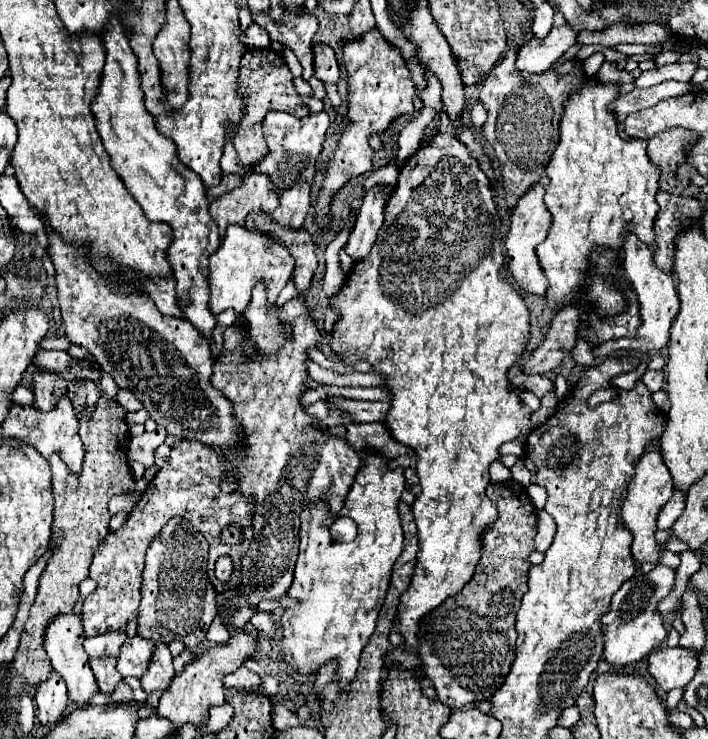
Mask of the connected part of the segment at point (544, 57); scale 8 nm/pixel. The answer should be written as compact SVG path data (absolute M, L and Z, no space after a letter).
M572 25L552 27L544 39L530 37L518 51L516 67L526 73L542 73L576 43L576 37Z

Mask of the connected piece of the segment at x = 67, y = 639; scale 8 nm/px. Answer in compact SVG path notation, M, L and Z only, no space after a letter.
M76 611L58 613L44 629L44 649L52 661L52 667L62 675L62 679L68 685L68 697L70 701L78 703L78 707L86 705L92 695L98 693L98 685L94 679L94 673L88 665L88 655L82 647L84 643L84 629L82 629L82 615Z

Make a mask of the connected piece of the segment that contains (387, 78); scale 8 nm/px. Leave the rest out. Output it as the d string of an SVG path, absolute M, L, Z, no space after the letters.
M376 27L366 31L362 37L344 39L340 45L342 45L342 57L344 57L348 85L350 85L350 93L348 93L350 123L342 131L342 137L338 141L338 151L330 159L328 169L324 173L322 191L316 203L316 223L320 227L328 223L328 207L330 207L334 191L338 191L348 179L372 169L372 149L366 137L388 129L388 125L396 117L412 113L414 95L418 93L412 81L408 63L402 57L402 51L394 47Z

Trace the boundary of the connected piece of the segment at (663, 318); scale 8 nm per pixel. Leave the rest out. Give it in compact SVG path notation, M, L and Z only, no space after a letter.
M626 233L622 249L624 249L624 263L622 263L624 277L632 283L632 287L636 291L636 297L638 297L638 303L640 303L642 325L638 329L638 337L606 341L606 343L598 345L596 349L592 349L592 353L596 357L596 363L602 363L604 357L614 355L616 351L622 351L622 349L648 353L648 351L658 351L658 349L666 347L668 341L670 341L670 325L672 325L672 321L674 321L674 317L678 315L678 309L680 309L680 301L678 301L674 277L672 277L670 271L664 271L664 269L660 269L654 263L654 257L652 257L650 247L646 247L646 243L642 243L636 235Z

